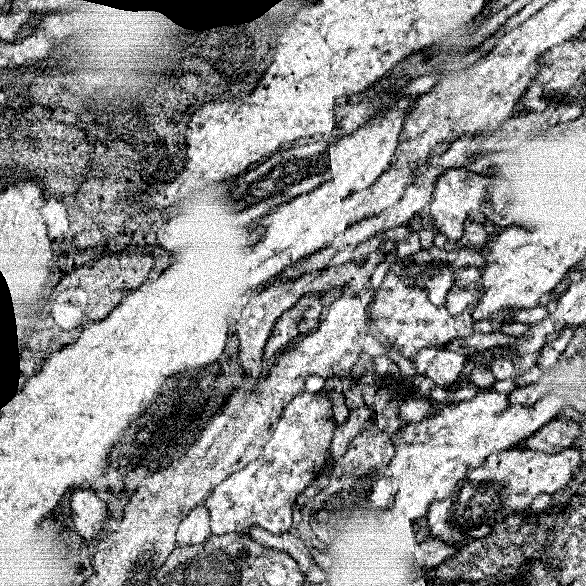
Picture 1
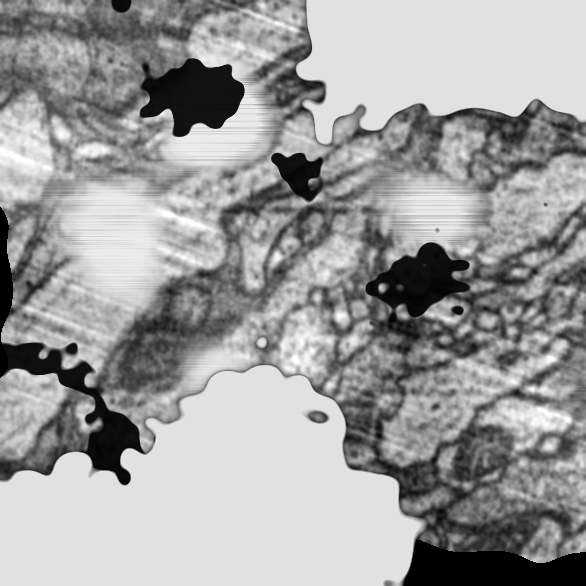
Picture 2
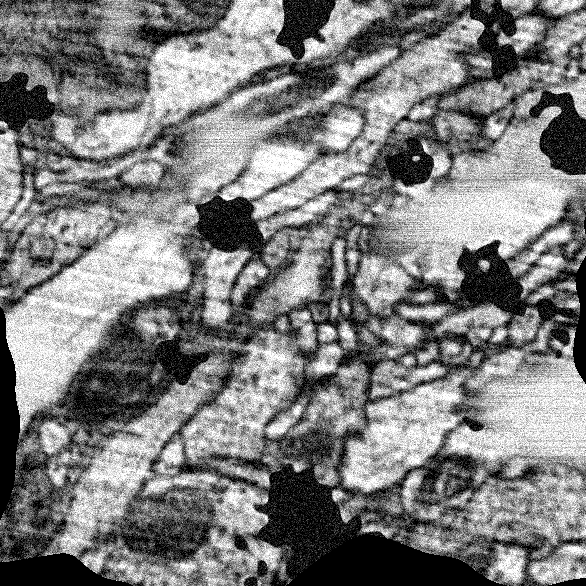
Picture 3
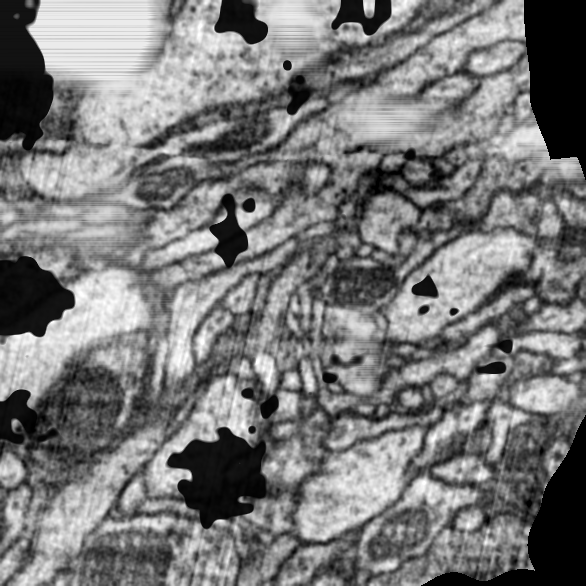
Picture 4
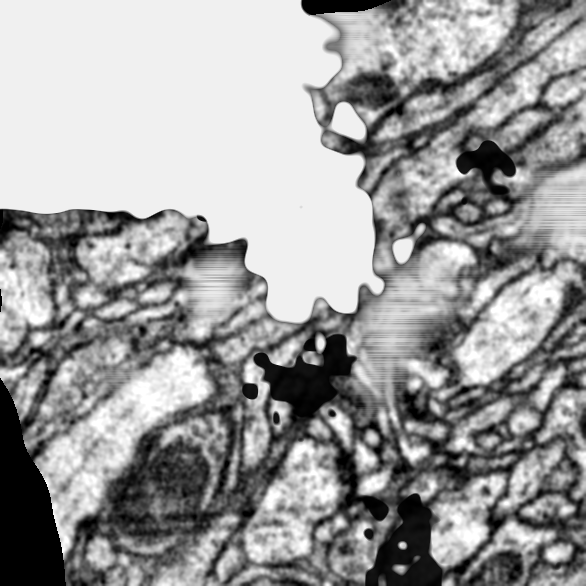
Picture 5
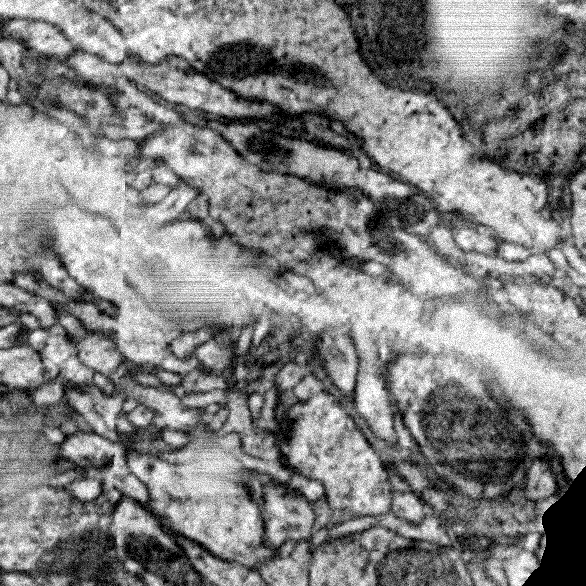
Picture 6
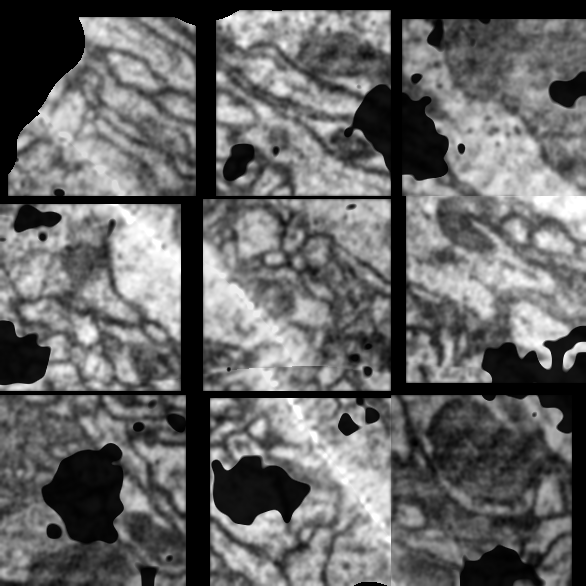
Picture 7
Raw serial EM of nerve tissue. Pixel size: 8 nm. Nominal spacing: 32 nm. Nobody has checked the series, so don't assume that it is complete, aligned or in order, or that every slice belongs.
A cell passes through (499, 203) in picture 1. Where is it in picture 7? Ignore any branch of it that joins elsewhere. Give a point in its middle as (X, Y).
(257, 231)

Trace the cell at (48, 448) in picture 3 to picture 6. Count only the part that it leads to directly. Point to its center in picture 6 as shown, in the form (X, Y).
(540, 485)

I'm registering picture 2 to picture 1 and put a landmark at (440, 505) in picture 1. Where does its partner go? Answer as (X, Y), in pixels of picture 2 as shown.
(450, 449)

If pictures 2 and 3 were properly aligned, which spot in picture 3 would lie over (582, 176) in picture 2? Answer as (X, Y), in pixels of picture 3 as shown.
(549, 200)

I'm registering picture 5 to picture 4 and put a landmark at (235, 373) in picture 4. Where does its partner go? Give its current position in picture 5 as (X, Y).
(314, 434)

